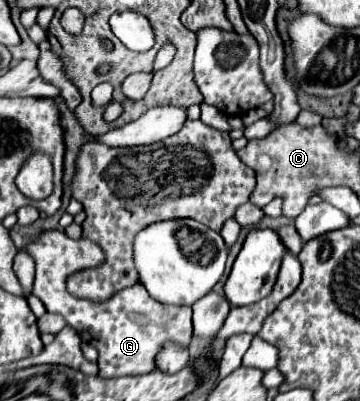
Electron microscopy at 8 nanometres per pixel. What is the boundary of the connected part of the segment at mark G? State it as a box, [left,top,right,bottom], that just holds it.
[23,230,191,376]

